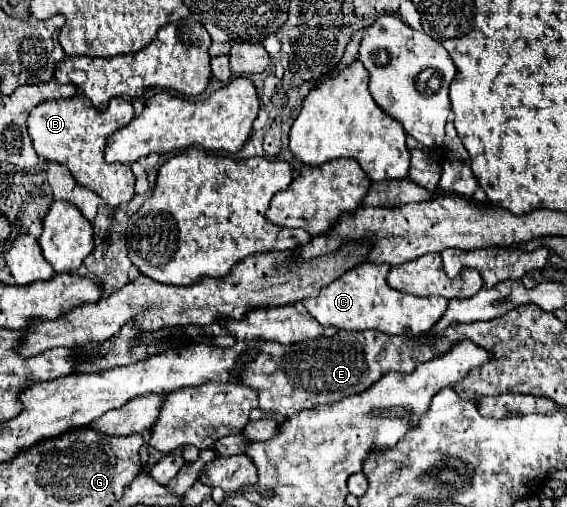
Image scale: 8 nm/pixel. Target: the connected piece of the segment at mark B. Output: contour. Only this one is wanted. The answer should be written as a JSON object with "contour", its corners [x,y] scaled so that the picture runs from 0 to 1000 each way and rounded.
{"contour":[[[134,187],[120,199],[78,199],[78,207],[67,207],[49,231],[49,266],[67,310],[116,325],[145,369],[173,381],[194,408],[208,408],[233,396],[240,353],[229,325],[183,318],[183,282],[194,262],[222,250],[233,235],[236,215],[222,195],[201,191],[187,219],[169,219],[148,187]]]}

